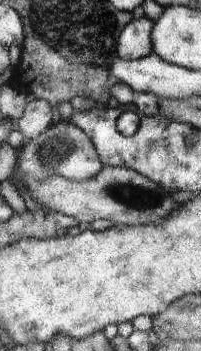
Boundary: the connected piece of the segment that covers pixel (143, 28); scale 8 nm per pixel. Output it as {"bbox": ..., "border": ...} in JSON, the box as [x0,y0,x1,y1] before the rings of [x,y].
{"bbox":[116,16,155,61],"border":[[[145,16],[140,19],[133,19],[118,38],[116,56],[124,59],[124,61],[140,60],[150,56],[155,51],[154,29],[154,20],[152,21]]]}

